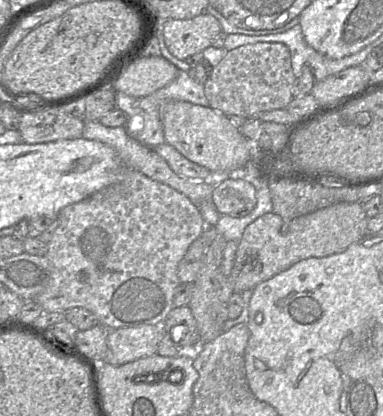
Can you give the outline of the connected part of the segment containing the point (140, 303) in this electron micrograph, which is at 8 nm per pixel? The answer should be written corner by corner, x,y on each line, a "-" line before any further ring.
123,166
117,181
77,203
64,207
60,210
57,217
59,219
59,225
53,233
51,240
48,242
48,250
45,255
49,261
49,281
44,290
33,299
43,308
44,312
66,312
71,308
82,307
96,316
97,323
101,323
111,329
142,325
161,326
168,313
174,308
174,293
180,284
177,274
178,265
189,246
205,229
205,222
198,206
186,195
170,186
155,181
141,172
124,168

